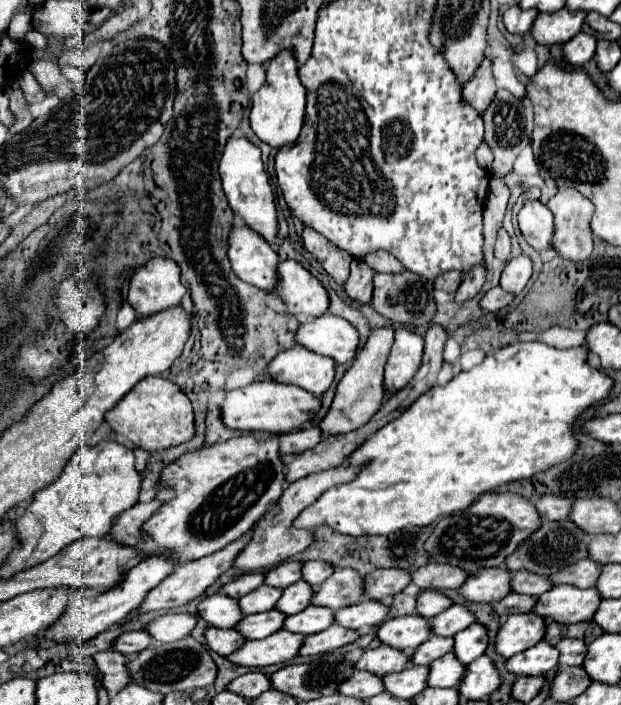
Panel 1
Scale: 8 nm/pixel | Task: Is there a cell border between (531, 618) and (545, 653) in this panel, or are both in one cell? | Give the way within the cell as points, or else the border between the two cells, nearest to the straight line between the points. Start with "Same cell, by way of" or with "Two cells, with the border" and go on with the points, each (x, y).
Two cells, with the border (507, 660), (533, 647), (536, 643), (545, 640)

